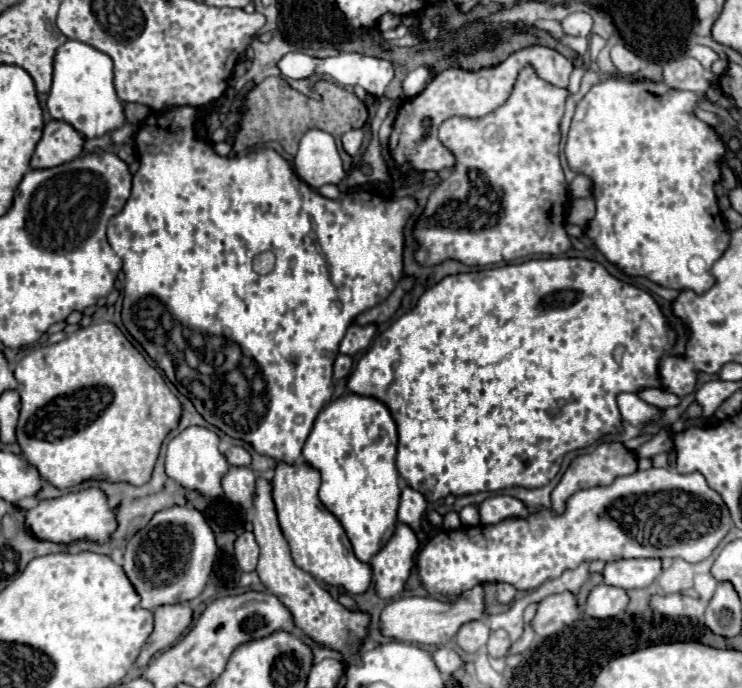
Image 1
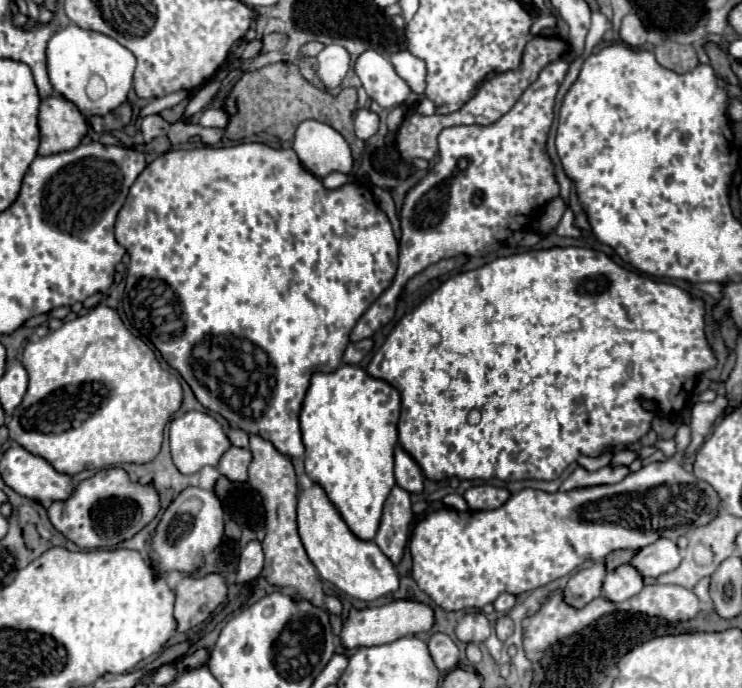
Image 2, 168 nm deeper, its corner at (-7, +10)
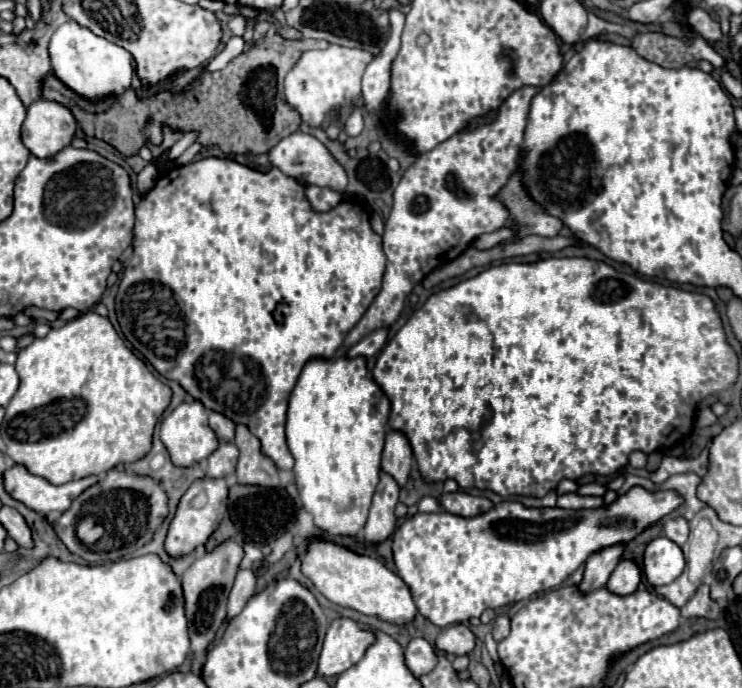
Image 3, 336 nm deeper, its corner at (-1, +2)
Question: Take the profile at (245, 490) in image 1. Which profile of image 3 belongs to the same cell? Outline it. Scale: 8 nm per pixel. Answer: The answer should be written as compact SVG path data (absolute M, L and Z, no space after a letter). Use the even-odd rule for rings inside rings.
M221 444L209 458L207 458L207 476L211 478L227 478L235 472L239 458L239 450L235 444Z

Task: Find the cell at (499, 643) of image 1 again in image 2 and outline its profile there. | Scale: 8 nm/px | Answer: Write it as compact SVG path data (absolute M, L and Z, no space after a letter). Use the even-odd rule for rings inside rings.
M501 616L495 624L495 630L497 630L497 638L505 642L513 634L513 620L509 616Z

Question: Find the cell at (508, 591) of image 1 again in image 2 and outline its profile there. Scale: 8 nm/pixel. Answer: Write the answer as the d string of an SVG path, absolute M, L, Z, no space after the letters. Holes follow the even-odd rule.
M501 594L501 596L493 602L493 606L495 606L495 610L497 610L499 614L505 614L505 612L509 612L509 610L515 606L515 596L513 596L513 594Z

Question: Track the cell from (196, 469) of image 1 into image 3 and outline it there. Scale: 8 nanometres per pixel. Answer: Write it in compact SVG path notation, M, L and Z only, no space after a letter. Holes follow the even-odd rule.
M187 400L183 404L179 404L163 422L161 422L161 440L171 456L171 462L177 468L189 468L193 464L203 462L205 458L209 458L209 454L213 454L213 450L217 450L219 440L215 436L215 432L209 428L209 414L207 410L201 406L201 402L195 400Z

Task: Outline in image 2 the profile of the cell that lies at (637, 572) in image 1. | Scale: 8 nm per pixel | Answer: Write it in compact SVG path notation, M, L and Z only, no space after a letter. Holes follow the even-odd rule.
M659 538L655 544L639 550L631 564L641 572L643 578L657 578L675 570L681 564L681 554L673 540Z

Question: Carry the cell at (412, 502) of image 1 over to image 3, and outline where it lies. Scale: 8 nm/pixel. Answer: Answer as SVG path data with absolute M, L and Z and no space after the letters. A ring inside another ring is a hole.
M389 432L383 448L383 462L381 462L383 472L393 476L399 486L405 486L411 474L411 464L413 464L413 452L407 438L401 432Z

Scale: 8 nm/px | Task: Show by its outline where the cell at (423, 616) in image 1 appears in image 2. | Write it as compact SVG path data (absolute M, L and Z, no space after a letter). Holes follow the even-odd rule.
M397 600L379 608L363 608L355 610L351 608L347 618L341 624L341 646L345 650L353 648L367 648L367 646L379 646L393 642L403 636L413 636L417 632L425 632L433 626L433 610L421 602L411 602L411 600Z

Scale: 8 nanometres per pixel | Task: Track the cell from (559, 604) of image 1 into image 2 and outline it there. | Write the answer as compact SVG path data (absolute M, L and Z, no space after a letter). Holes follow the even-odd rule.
M605 560L595 562L591 568L579 570L575 576L571 576L569 584L563 590L565 602L575 608L589 604L593 598L601 596L603 578L605 578Z

